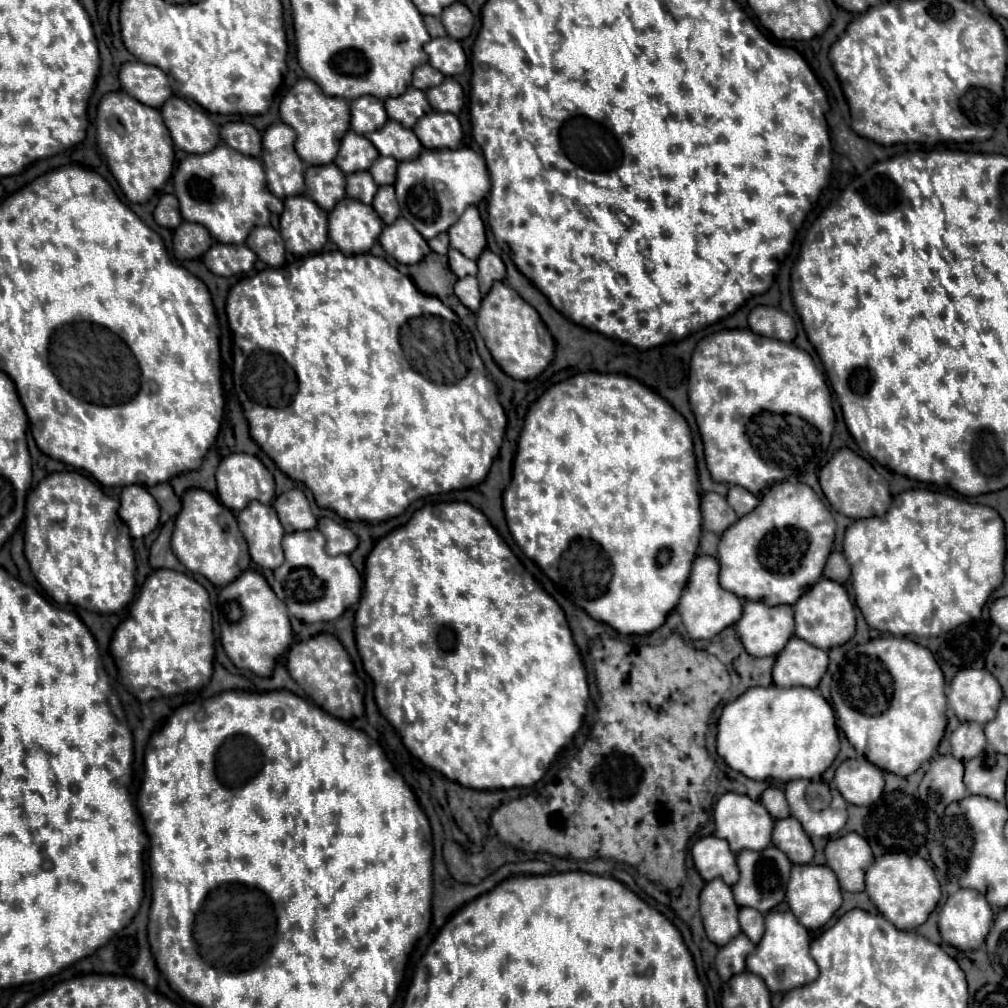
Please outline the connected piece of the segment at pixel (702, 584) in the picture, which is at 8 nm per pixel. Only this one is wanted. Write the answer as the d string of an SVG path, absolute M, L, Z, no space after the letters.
M697 556L693 562L693 570L687 582L687 590L683 590L683 596L677 604L677 614L681 616L687 634L691 640L707 640L717 636L727 626L733 626L741 618L741 600L733 596L731 592L725 592L719 586L719 564L711 556Z

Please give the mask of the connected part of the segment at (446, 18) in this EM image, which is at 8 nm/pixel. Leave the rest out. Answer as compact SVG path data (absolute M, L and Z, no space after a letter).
M455 2L449 8L445 8L445 12L441 14L441 22L443 22L443 26L451 38L463 40L471 34L473 14L469 12L467 6L463 6L461 2Z

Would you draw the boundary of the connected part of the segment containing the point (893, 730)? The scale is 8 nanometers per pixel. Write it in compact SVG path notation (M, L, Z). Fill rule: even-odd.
M901 636L875 638L849 650L845 660L841 662L839 674L831 684L831 700L837 712L839 726L851 746L873 766L881 768L883 772L893 772L897 776L909 776L925 762L929 762L937 752L937 746L947 728L947 698L943 672L925 646Z

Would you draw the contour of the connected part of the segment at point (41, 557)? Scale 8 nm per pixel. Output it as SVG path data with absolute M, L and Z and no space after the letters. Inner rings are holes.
M55 472L55 474L49 474L47 478L43 478L37 488L29 494L29 500L27 500L27 514L25 514L25 558L29 562L29 568L33 572L33 576L37 578L37 582L43 586L43 590L55 600L55 602L61 602L61 604L75 604L79 608L85 608L85 610L91 610L91 612L103 612L103 614L111 614L111 612L121 612L125 610L131 600L135 598L135 556L133 556L133 546L131 546L131 536L129 536L129 528L125 528L125 522L119 518L117 514L117 508L119 508L119 502L105 496L103 490L93 482L89 480L87 476L79 474L79 472Z

